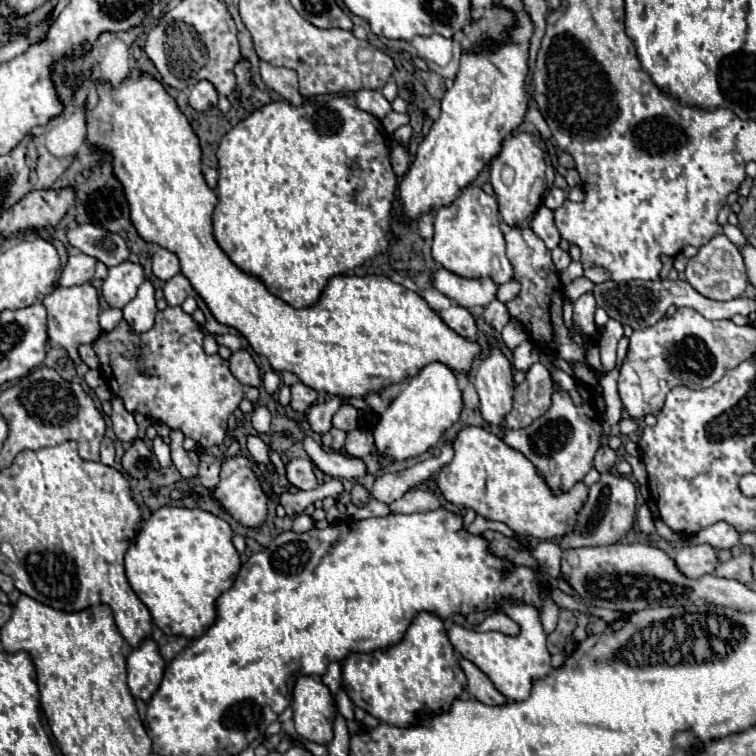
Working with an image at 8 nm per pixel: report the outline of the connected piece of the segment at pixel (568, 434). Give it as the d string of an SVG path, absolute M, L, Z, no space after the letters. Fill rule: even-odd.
M579 387L585 405L583 407L575 407L571 397L567 395L567 391L555 391L553 393L553 405L551 409L535 419L529 427L525 429L507 429L503 435L503 441L523 453L539 471L539 475L543 475L545 483L551 487L553 495L561 495L567 493L575 483L579 483L589 469L593 467L593 457L595 451L599 449L599 437L603 433L603 427L599 423L599 415L597 409L593 405L593 397L585 387Z

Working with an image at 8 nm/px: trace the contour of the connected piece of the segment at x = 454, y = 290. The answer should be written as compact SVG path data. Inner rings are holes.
M437 267L431 273L431 283L457 305L475 311L475 316L482 315L487 303L491 303L497 293L497 285L491 279L465 279L443 267Z

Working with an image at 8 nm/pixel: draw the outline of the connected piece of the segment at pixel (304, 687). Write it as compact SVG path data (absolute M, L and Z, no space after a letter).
M299 677L293 691L295 731L313 743L327 745L333 739L337 705L327 685L317 677Z

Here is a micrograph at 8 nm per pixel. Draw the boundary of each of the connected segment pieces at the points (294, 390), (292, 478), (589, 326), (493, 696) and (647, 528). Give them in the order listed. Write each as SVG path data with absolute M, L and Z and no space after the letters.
M301 381L295 383L295 385L291 385L291 407L293 407L295 411L303 413L303 411L305 411L307 407L311 407L315 401L317 401L317 393L315 393L311 387L303 385Z
M303 459L289 461L287 479L289 479L289 483L293 483L299 489L305 489L305 491L319 487L319 481L317 481L317 477L313 475L313 469L311 469L311 461L303 461Z
M585 293L581 295L577 301L575 301L575 311L573 311L573 323L581 325L581 329L591 335L597 327L595 327L595 321L593 321L593 315L595 315L595 297L591 293Z
M459 657L459 665L467 675L467 683L469 683L467 689L475 699L479 699L485 705L503 705L503 703L507 703L507 699L495 689L495 685L489 681L489 677L479 667L475 667L469 659Z
M643 505L639 511L637 511L637 523L639 523L639 529L643 533L655 533L655 525L653 525L653 515L649 511L647 505Z

